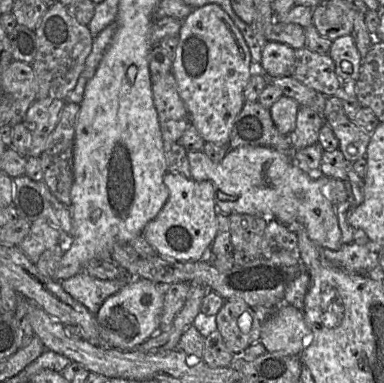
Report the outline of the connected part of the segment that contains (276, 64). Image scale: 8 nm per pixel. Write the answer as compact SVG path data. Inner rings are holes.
M267 42L262 48L260 70L267 78L291 76L295 51L286 44Z

